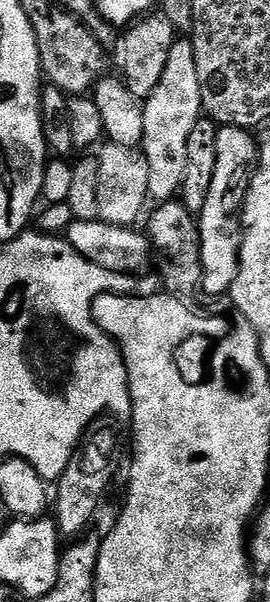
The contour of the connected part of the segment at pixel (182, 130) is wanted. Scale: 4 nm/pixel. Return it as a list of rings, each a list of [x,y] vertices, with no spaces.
[[[177,41],[170,49],[170,57],[166,60],[166,69],[162,73],[162,81],[158,81],[158,89],[150,93],[144,100],[144,142],[142,154],[148,162],[150,181],[148,193],[153,200],[168,201],[172,195],[184,186],[186,173],[186,141],[190,137],[190,129],[202,117],[202,97],[198,85],[198,65],[194,61],[194,49],[191,42]]]

